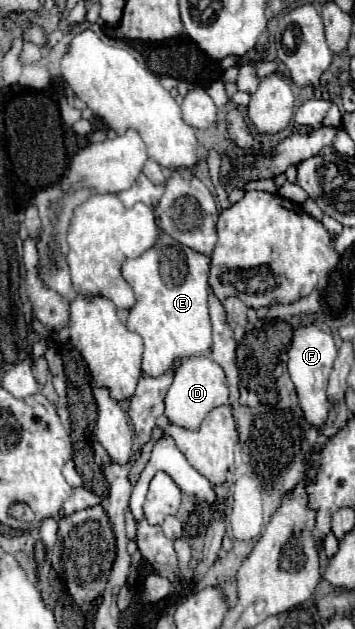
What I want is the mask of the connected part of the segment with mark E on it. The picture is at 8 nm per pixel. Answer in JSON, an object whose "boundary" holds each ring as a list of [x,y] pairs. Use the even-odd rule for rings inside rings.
{"boundary":[[[161,234],[157,246],[143,256],[127,260],[123,278],[135,290],[137,304],[129,310],[127,328],[137,332],[145,342],[141,370],[147,376],[163,376],[175,360],[203,356],[211,350],[211,320],[207,310],[209,258],[185,250],[167,234]]]}

